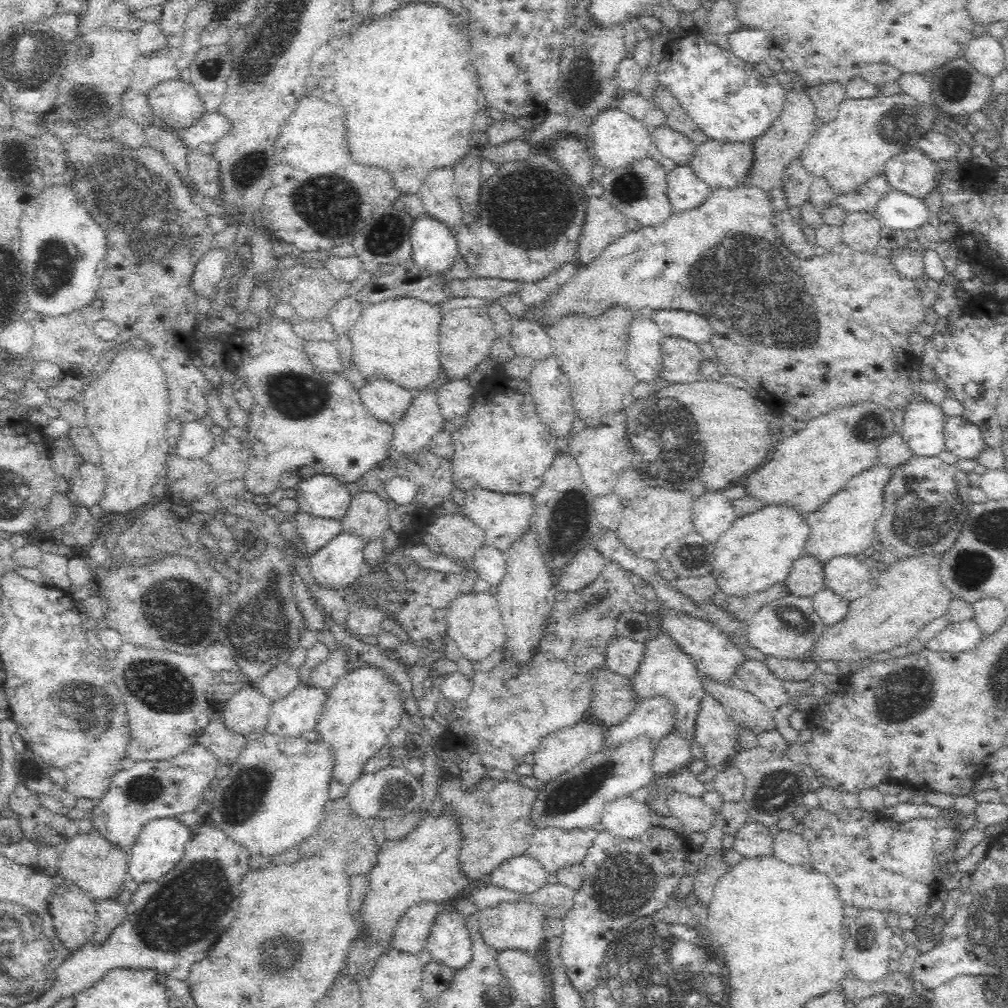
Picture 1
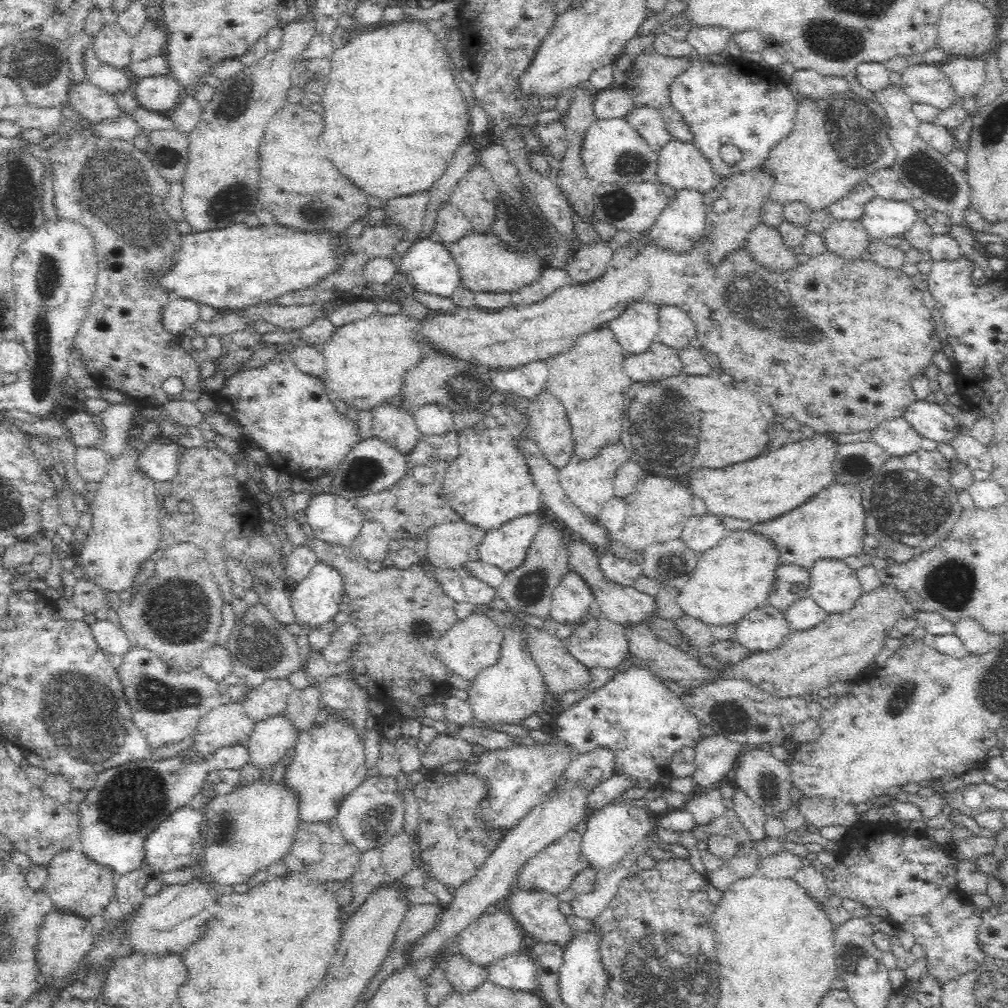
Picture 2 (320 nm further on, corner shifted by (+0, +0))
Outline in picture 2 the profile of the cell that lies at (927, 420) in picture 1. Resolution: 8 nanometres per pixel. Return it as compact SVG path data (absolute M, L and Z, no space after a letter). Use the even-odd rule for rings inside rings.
M903 416L885 420L871 434L872 440L892 457L908 456L921 449L922 436Z

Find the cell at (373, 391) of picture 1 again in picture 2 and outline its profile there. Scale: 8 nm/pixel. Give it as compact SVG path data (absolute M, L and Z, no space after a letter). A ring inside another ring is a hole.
M384 401L373 406L369 414L372 419L371 433L374 437L396 445L398 451L406 454L422 440L412 411L397 401Z

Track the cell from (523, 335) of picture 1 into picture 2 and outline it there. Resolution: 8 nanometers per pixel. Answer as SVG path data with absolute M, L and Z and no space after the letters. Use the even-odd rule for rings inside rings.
M544 361L530 362L524 366L489 369L489 381L495 390L516 394L525 402L545 388L549 368Z

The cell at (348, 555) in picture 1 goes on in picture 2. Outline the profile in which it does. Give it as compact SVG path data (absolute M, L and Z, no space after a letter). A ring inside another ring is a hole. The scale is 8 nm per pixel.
M319 561L310 574L294 586L292 609L297 617L296 624L319 629L339 613L338 604L344 598L345 580L334 566Z

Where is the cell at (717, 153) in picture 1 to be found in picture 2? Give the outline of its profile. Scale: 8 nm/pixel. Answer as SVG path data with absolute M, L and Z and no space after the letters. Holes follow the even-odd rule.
M672 138L658 154L657 178L676 190L690 187L702 193L712 190L722 178L712 169L712 161L693 143L679 142Z

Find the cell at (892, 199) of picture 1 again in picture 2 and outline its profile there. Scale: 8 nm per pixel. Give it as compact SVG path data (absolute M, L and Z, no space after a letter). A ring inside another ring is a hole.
M875 196L865 207L860 220L870 238L879 240L890 236L904 237L920 217L922 214L914 209L909 201Z

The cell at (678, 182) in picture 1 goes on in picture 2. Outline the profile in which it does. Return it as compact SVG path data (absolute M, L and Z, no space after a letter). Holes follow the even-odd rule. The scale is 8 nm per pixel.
M686 187L677 190L672 200L667 200L667 206L658 216L656 223L646 231L646 235L650 235L656 243L660 243L662 247L668 247L674 251L687 251L693 247L697 238L705 234L706 204L704 203L704 193Z

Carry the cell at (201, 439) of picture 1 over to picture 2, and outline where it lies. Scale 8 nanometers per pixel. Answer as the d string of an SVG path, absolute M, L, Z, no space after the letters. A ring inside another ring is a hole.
M160 435L142 451L138 465L154 482L168 486L178 472L182 451L182 446L170 437Z

